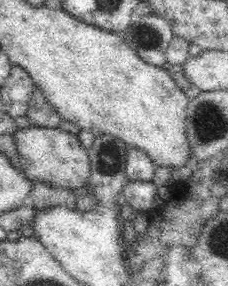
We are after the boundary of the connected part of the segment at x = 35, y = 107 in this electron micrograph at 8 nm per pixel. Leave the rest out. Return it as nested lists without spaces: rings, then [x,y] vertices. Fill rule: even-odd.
[[[38,88],[32,93],[29,107],[25,113],[31,125],[38,125],[44,128],[63,129],[70,134],[78,134],[78,128],[71,122],[64,121],[58,111],[50,104],[45,94]]]

